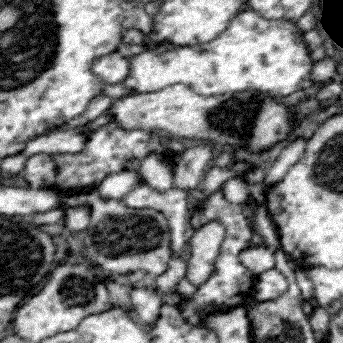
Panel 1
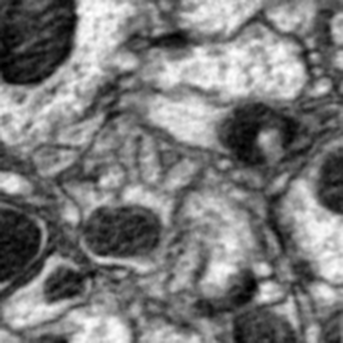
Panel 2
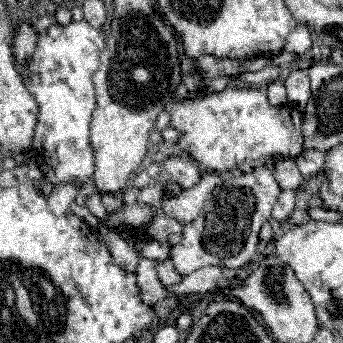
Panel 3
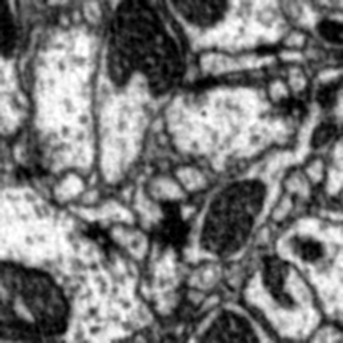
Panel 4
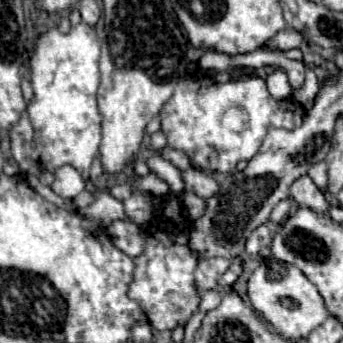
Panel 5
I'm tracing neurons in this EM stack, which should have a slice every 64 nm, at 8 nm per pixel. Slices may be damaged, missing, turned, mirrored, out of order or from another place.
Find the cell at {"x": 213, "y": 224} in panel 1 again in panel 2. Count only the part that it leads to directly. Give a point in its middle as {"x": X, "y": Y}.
{"x": 182, "y": 275}

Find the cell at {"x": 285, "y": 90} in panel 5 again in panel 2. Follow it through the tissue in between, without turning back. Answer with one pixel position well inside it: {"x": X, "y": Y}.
{"x": 259, "y": 269}

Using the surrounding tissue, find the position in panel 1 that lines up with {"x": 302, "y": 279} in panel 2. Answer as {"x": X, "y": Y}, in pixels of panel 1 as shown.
{"x": 302, "y": 265}

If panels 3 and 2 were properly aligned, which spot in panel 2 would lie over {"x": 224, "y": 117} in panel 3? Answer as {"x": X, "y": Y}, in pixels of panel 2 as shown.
{"x": 231, "y": 217}

